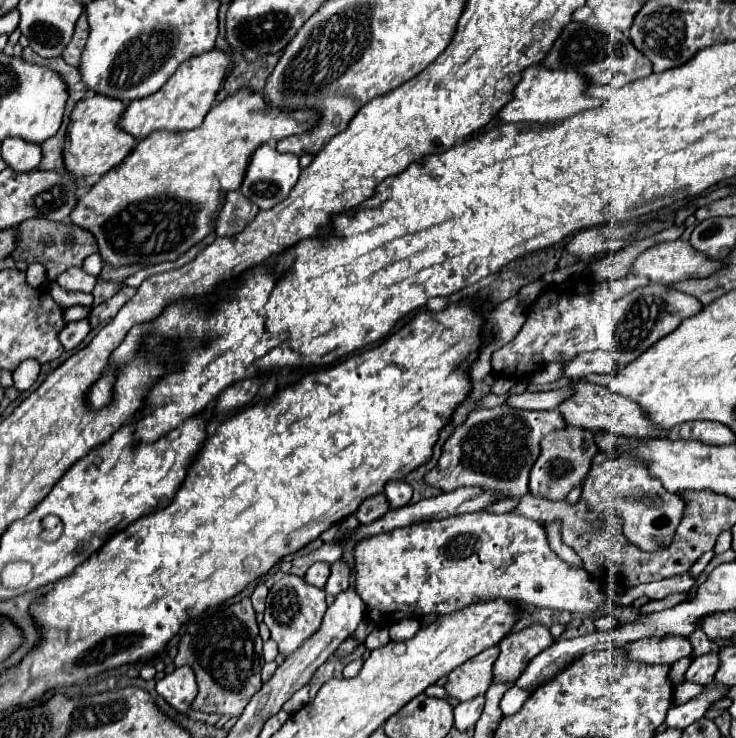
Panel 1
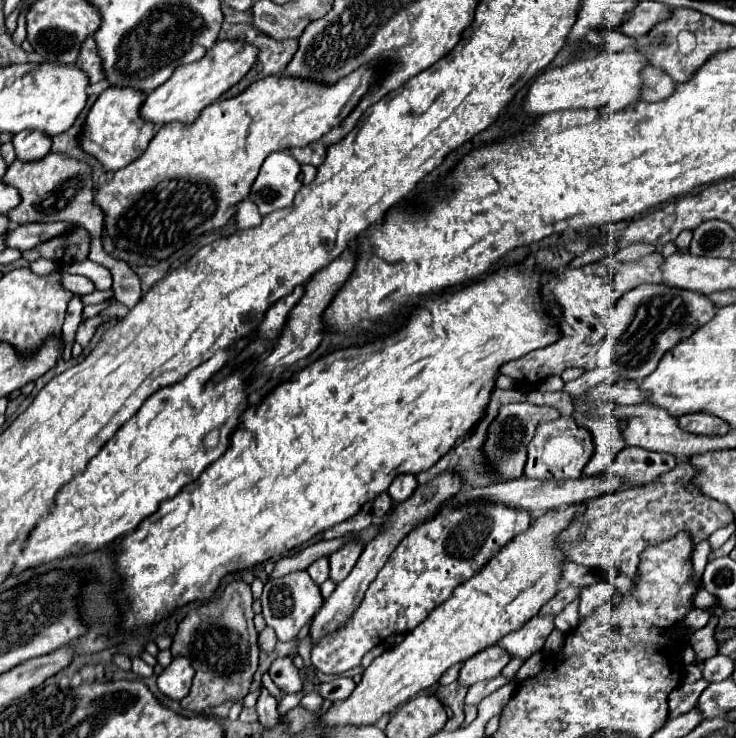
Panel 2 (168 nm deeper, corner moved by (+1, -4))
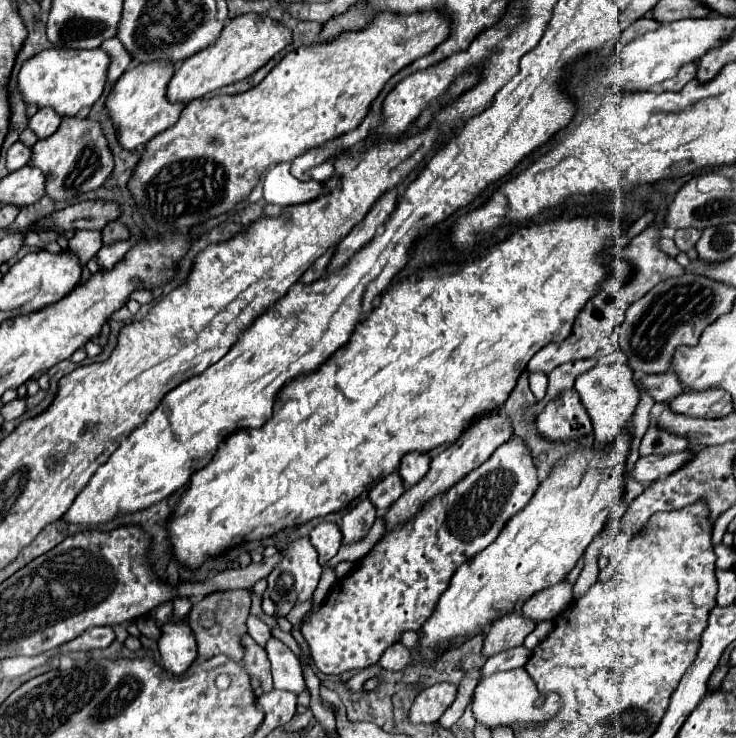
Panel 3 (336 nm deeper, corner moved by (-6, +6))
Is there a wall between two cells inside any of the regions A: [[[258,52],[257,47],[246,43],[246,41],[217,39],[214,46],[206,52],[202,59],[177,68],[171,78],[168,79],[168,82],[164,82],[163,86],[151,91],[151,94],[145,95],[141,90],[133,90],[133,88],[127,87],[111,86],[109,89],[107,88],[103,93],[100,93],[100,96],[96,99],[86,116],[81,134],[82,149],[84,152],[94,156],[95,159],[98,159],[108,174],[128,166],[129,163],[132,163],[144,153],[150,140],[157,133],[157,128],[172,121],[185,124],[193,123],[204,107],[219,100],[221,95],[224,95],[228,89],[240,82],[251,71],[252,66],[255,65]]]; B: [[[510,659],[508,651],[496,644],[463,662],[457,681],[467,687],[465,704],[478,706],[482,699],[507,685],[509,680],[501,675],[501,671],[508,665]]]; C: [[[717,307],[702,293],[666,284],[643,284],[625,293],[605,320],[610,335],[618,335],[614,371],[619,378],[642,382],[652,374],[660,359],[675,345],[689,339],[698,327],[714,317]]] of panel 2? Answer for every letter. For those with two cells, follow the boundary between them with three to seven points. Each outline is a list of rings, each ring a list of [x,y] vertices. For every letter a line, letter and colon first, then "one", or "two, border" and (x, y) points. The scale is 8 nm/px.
A: two, border (146, 95), (141, 104), (140, 113), (156, 128)
B: two, border (500, 674), (474, 682), (467, 688)
C: one

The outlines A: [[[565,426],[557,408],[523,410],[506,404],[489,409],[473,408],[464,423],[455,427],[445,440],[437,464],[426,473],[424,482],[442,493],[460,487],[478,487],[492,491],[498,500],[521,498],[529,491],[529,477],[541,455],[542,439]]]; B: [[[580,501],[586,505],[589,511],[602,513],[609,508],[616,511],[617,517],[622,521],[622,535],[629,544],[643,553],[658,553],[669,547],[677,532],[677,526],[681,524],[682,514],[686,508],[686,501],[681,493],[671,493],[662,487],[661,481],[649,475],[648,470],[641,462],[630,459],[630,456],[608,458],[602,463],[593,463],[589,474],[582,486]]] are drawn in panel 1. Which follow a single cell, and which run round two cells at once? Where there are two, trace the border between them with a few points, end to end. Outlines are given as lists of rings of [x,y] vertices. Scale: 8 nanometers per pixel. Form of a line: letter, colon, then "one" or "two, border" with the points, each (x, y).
A: one
B: one

